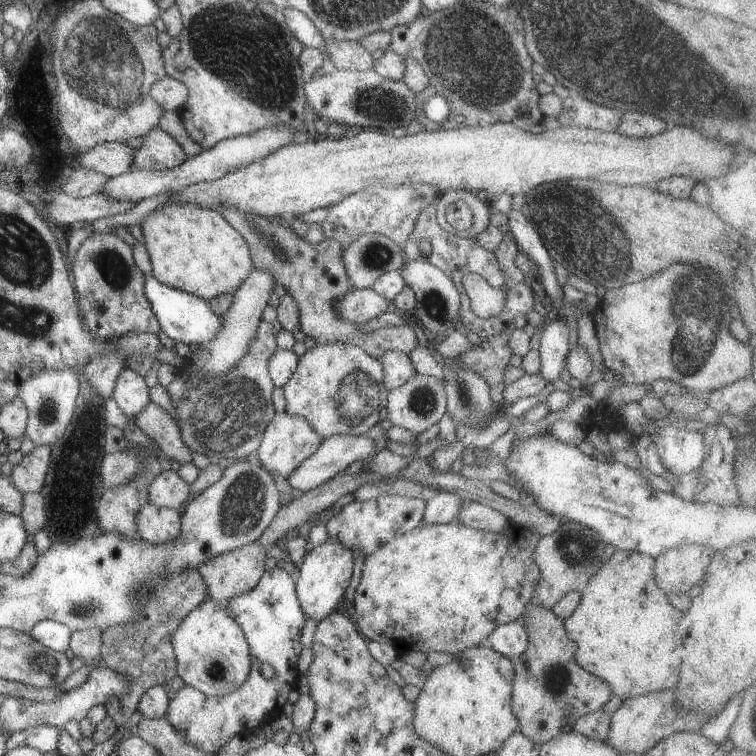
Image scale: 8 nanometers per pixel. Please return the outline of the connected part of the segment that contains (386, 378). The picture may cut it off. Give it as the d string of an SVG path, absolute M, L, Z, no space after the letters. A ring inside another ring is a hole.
M387 350L379 360L383 370L383 386L388 391L401 386L415 375L407 353Z

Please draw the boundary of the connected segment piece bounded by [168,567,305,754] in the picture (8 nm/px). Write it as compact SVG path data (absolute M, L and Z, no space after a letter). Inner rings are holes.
M274 567L264 570L251 590L241 592L222 604L227 615L239 624L245 636L251 667L243 684L234 692L221 697L205 696L189 686L175 692L173 700L168 702L168 717L171 726L181 730L189 744L195 744L203 752L216 754L219 747L233 735L249 738L257 724L282 718L282 707L287 701L287 694L296 687L300 676L297 660L302 648L299 637L305 617L295 595L295 586L296 582L287 571ZM263 663L273 669L273 678L264 680L260 676L259 665Z

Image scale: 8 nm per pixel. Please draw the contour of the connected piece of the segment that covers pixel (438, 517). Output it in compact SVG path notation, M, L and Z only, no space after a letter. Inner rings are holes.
M440 492L429 498L424 504L422 523L444 524L454 521L457 512L469 504L469 500L462 499L456 493Z

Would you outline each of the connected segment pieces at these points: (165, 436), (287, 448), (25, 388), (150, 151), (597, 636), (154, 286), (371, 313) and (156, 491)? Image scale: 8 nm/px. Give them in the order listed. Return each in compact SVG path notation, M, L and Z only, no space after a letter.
M149 401L133 416L132 421L144 434L149 434L155 440L155 445L164 454L163 458L183 466L192 462L193 452L181 440L180 431L171 417Z
M287 412L276 413L263 432L259 447L252 455L254 462L259 462L263 470L269 472L271 476L281 476L286 479L295 468L317 451L322 440L313 432L307 420L301 416L291 416Z
M43 368L25 382L17 383L18 398L23 402L27 412L24 435L33 442L33 446L51 446L64 435L75 409L80 388L79 375L71 368L63 368L63 370Z
M157 126L151 128L142 138L143 143L135 149L129 170L171 170L183 164L191 154Z
M615 549L610 558L596 570L583 586L581 598L569 618L562 621L568 638L576 644L575 662L588 674L603 680L611 694L621 701L625 699L673 689L679 680L679 638L673 634L673 626L682 621L682 613L671 607L668 596L655 584L654 559Z
M145 274L145 297L151 304L153 314L161 326L161 331L167 338L176 343L205 344L215 338L215 334L221 328L221 317L211 312L208 300L203 300L193 294L185 293L181 290L160 284L152 275Z
M371 288L353 289L335 306L335 312L343 320L361 325L390 309L391 302L376 294Z
M172 470L162 471L147 486L149 504L181 511L188 502L188 485Z

